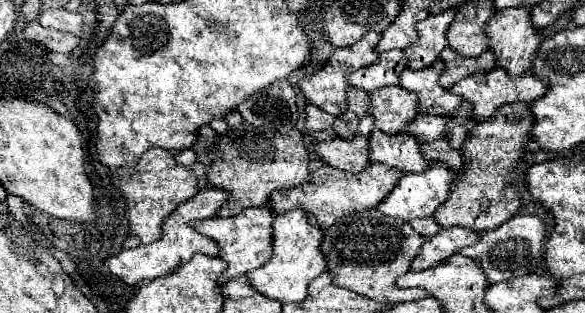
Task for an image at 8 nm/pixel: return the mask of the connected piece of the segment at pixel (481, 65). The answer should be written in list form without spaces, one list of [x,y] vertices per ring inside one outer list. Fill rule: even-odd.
[[[446,47],[442,61],[446,63],[446,71],[440,77],[440,83],[446,89],[450,89],[454,83],[458,83],[464,77],[480,75],[496,67],[496,55],[492,51],[486,51],[480,57],[464,57],[464,55],[458,55],[454,49]]]

